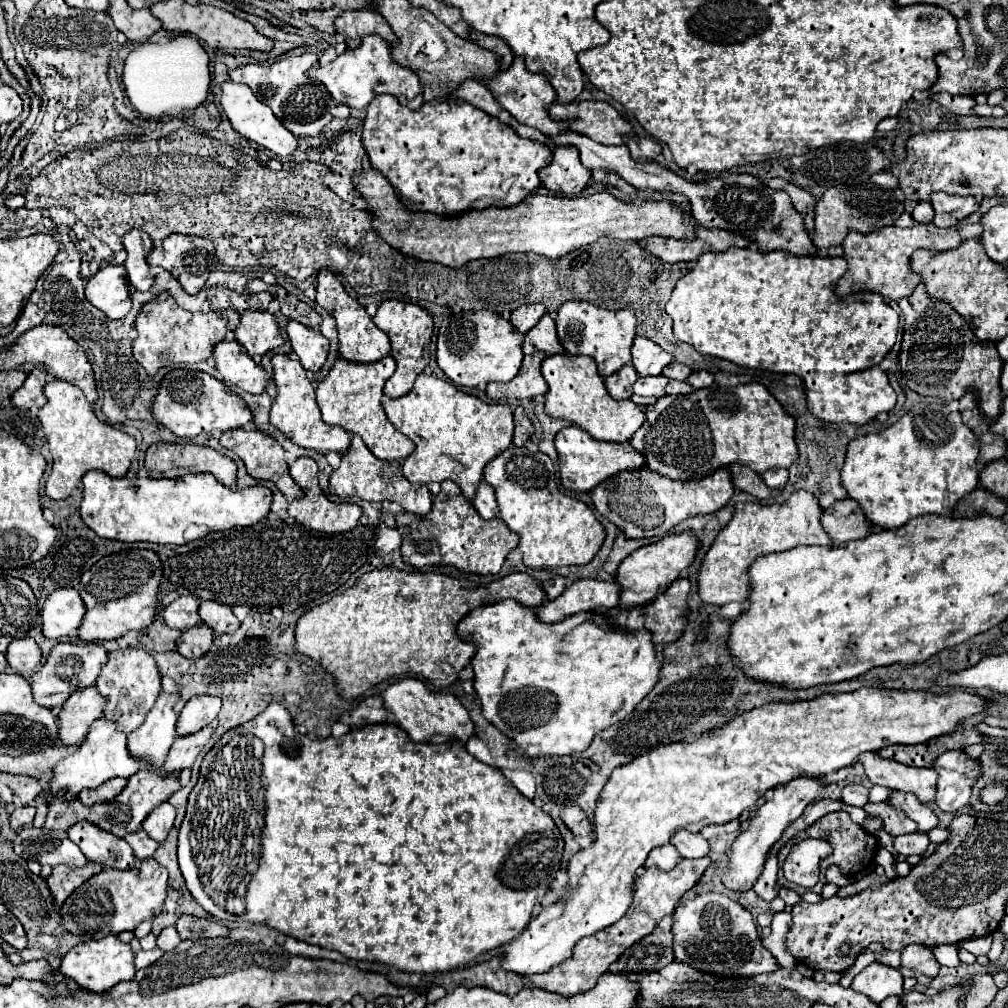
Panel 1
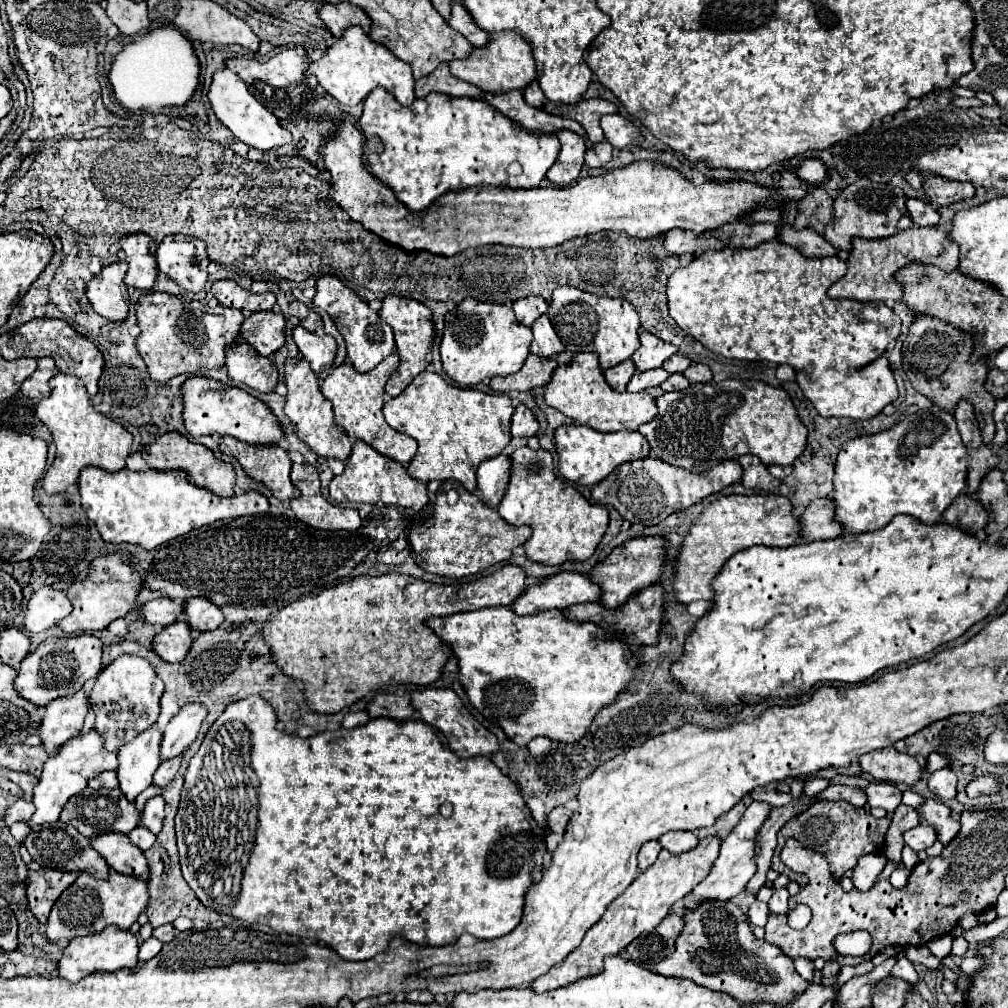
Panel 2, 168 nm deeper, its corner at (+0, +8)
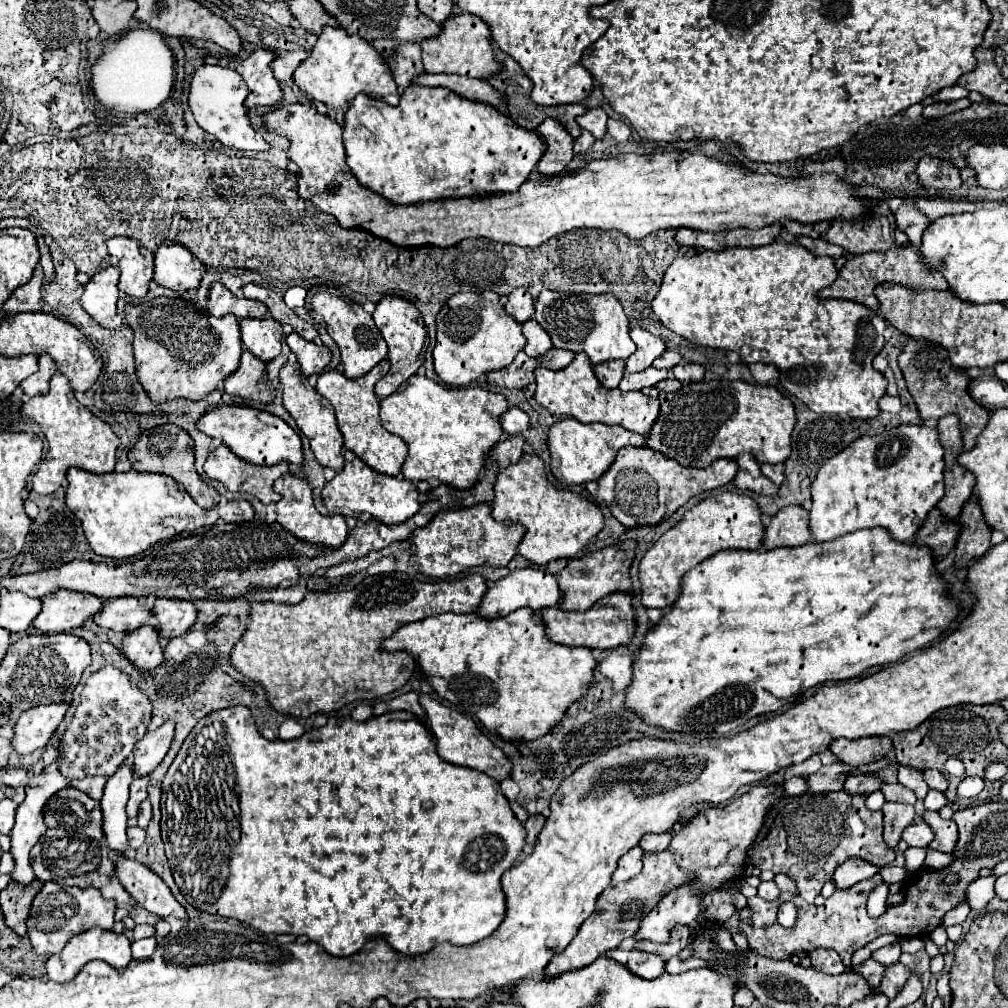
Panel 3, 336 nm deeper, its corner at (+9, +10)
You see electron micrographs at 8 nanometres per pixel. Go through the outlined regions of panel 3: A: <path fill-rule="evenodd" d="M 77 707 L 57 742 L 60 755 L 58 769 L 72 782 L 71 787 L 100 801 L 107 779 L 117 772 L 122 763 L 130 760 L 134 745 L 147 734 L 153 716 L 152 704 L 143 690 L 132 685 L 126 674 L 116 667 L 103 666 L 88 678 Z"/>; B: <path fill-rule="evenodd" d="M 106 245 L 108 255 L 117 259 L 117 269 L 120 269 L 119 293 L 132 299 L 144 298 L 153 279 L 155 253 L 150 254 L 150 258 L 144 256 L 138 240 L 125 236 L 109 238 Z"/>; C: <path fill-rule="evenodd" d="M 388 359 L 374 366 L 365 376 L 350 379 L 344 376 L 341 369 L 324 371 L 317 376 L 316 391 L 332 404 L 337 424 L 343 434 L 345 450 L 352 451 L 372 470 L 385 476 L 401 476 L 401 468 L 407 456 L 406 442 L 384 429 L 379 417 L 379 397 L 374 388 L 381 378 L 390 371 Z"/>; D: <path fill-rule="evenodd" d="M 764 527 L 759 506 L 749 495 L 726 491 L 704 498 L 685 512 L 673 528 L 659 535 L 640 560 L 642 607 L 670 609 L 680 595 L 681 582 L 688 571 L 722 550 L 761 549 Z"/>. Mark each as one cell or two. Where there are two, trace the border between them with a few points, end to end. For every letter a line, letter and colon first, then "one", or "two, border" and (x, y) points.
A: two, border (106, 779), (101, 774), (98, 774), (84, 776), (72, 782)
B: one
C: one
D: one

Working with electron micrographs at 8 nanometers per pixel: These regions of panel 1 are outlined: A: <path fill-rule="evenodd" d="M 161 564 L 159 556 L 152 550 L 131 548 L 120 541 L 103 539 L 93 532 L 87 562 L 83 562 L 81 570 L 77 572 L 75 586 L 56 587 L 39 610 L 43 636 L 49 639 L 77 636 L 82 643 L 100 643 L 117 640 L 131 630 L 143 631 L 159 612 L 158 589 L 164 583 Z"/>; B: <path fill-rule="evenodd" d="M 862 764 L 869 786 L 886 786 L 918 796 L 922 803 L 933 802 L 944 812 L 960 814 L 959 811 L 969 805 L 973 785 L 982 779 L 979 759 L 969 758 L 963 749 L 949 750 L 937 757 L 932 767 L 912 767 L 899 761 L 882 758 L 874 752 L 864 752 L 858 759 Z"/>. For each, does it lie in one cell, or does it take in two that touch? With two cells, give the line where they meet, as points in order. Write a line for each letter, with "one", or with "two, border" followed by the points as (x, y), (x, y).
A: two, border (75, 586), (74, 588), (78, 592), (85, 609), (81, 623), (76, 630), (76, 635)
B: two, border (933, 767), (937, 774), (935, 800)

